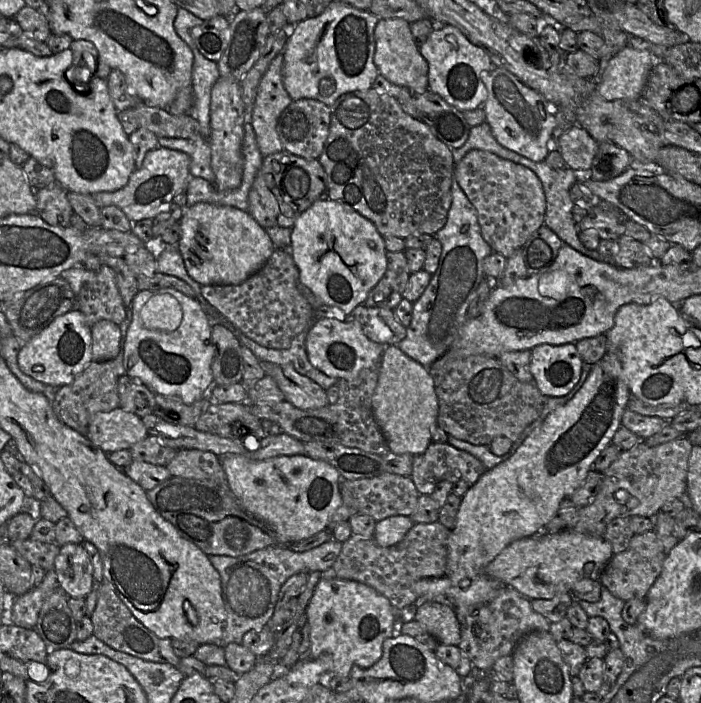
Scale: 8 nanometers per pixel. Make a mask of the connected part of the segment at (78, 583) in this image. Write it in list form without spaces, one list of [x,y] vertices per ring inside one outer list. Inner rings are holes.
[[[82,544],[61,546],[54,564],[59,587],[69,597],[85,599],[95,587],[92,562]]]

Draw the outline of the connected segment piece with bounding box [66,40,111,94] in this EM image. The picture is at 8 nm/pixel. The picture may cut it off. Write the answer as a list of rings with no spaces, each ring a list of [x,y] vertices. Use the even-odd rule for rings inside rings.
[[[73,40],[70,50],[73,62],[66,71],[66,79],[76,91],[83,94],[89,92],[90,82],[95,75],[108,80],[111,69],[99,59],[98,51],[91,42]]]

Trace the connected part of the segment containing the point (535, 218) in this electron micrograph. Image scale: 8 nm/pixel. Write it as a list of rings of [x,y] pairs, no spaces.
[[[470,150],[454,166],[454,179],[477,210],[481,235],[493,252],[509,258],[544,225],[542,183],[529,168],[485,150]]]

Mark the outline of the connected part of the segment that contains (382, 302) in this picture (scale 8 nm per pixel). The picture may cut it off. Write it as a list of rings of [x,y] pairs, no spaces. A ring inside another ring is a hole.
[[[387,251],[387,268],[363,305],[393,310],[403,299],[410,272],[404,252]]]

